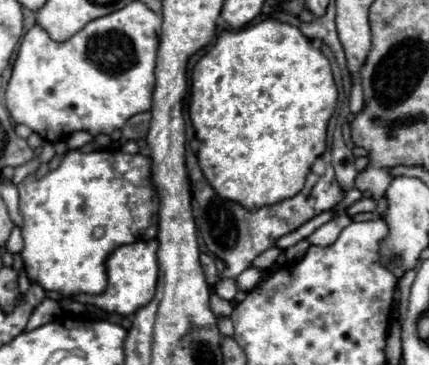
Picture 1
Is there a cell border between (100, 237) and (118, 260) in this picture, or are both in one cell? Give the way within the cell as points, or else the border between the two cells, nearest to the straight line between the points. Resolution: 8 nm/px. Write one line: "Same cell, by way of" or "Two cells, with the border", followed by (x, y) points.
Two cells, with the border (71, 298), (80, 294), (100, 295), (105, 291), (108, 285), (105, 263), (107, 257), (117, 247), (135, 243), (135, 241), (156, 239)

